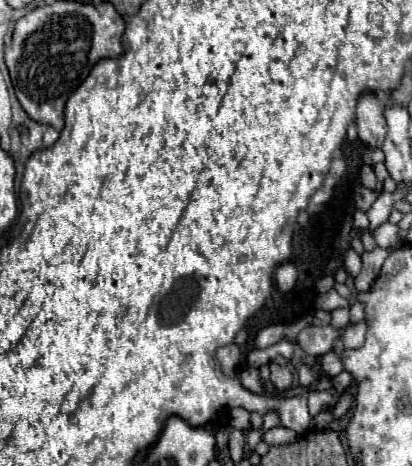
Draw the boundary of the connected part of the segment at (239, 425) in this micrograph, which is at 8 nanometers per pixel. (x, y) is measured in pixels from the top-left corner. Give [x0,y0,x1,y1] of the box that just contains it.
[231,407,249,431]

